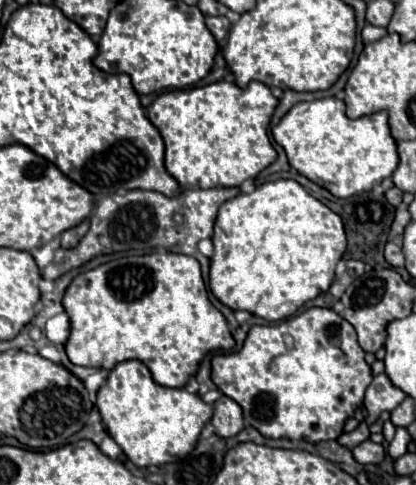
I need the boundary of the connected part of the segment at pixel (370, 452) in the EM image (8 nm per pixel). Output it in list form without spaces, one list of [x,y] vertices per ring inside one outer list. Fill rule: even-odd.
[[[368,439],[368,441],[360,443],[358,447],[354,447],[352,455],[354,455],[354,459],[358,459],[358,463],[380,463],[384,459],[386,451],[382,445]]]

